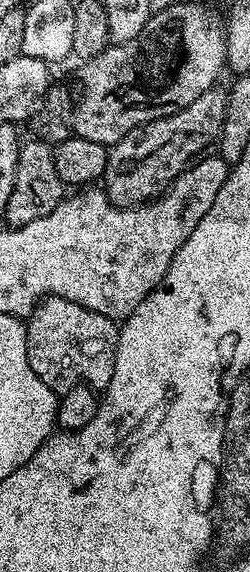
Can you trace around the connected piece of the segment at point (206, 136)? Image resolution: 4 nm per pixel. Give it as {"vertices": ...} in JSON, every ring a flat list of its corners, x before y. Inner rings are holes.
{"vertices":[[224,88,208,89,199,95,199,99,195,99,195,103,187,103,187,107,157,121,148,121,108,146,109,158,103,188,110,201,124,207,160,197,183,170,188,169,206,151,212,150,209,149,212,145,214,148,221,136,228,102,229,95]]}

